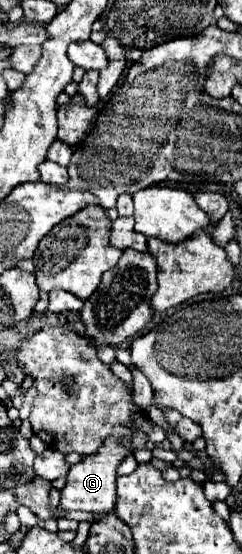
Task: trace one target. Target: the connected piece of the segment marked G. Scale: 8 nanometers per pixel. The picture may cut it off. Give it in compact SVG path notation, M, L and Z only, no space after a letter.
M107 442L107 446L103 446L103 450L99 454L93 456L85 456L83 462L71 466L69 474L67 474L67 484L61 490L61 508L81 508L85 512L101 512L101 514L109 514L115 510L115 502L117 502L117 492L115 492L115 470L121 464L121 460L127 454L123 454L123 446L119 446L119 442Z

